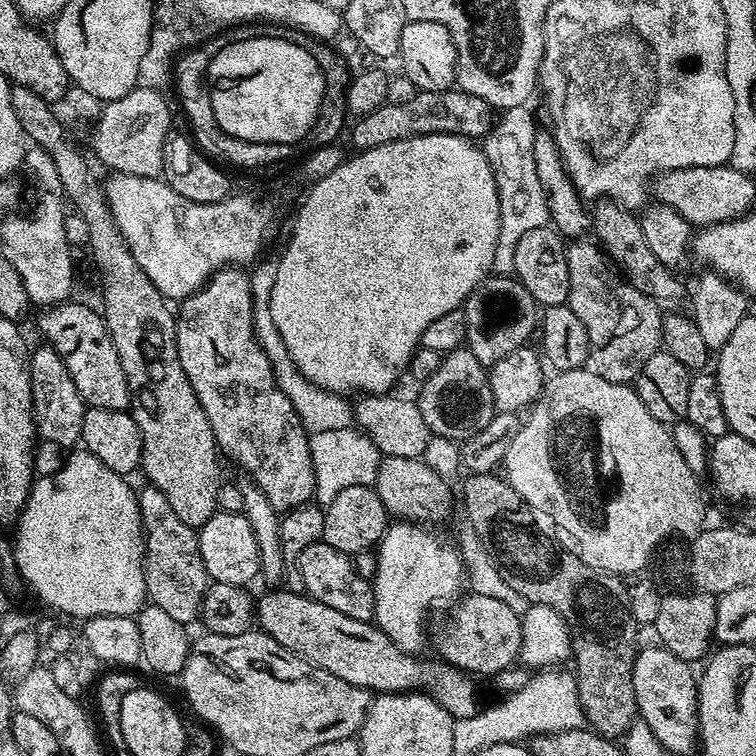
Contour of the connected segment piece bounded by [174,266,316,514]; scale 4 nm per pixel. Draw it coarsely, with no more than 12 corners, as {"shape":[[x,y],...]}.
{"shape":[[225,266],[175,313],[216,447],[283,514],[313,499],[309,434]]}

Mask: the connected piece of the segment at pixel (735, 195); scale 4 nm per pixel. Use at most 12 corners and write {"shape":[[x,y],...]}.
{"shape":[[732,165],[657,173],[652,192],[692,226],[753,207]]}

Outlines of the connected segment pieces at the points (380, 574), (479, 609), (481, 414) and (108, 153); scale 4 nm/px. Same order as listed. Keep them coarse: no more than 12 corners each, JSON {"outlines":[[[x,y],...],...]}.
{"outlines":[[[420,522],[389,523],[374,552],[374,623],[424,644],[424,608],[466,588],[460,549]],[[476,592],[456,606],[439,659],[476,678],[513,667],[521,617]],[[467,346],[419,385],[433,436],[469,440],[496,407]],[[135,87],[93,123],[113,173],[150,172],[171,131],[163,93]]]}

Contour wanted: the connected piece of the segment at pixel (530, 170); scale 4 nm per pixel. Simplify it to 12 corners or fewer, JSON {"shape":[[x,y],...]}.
{"shape":[[528,104],[482,137],[500,215],[495,263],[549,223],[532,158]]}

